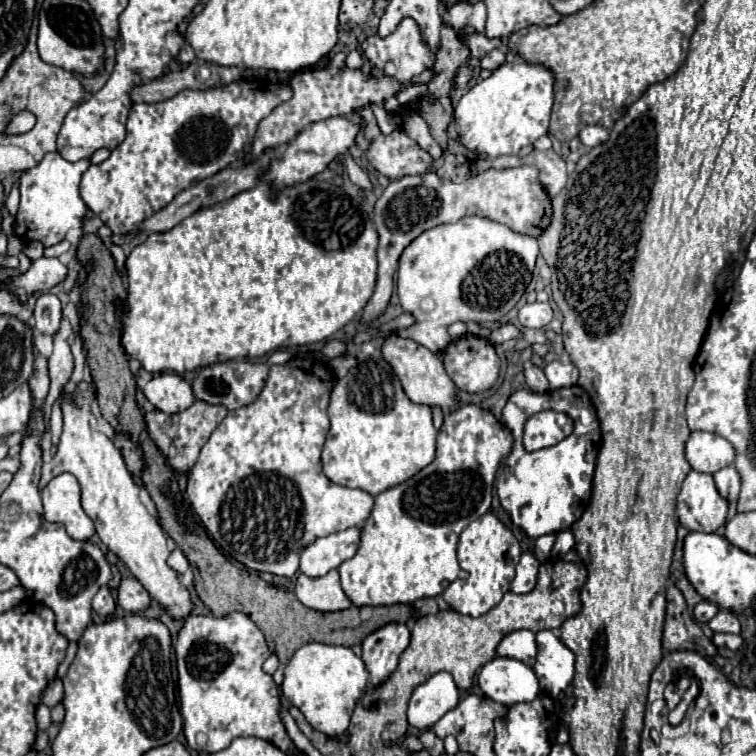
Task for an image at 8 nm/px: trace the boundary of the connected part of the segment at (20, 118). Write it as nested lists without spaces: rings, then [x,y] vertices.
[[[20,111],[18,115],[12,117],[12,121],[10,121],[10,125],[8,125],[8,133],[14,133],[14,135],[26,133],[26,131],[30,131],[30,129],[34,127],[34,123],[36,123],[36,117],[34,117],[32,113]]]

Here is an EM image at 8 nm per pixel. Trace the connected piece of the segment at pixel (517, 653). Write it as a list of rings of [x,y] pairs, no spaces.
[[[528,629],[508,633],[498,645],[498,655],[520,659],[532,667],[536,663],[536,635]]]

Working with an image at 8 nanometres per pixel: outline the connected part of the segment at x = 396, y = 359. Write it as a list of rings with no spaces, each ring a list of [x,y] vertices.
[[[390,335],[384,339],[382,345],[382,357],[390,363],[390,367],[396,371],[406,395],[414,401],[414,403],[424,403],[424,405],[440,405],[444,409],[444,415],[448,415],[448,411],[452,411],[456,407],[456,385],[452,383],[452,379],[448,377],[442,359],[428,351],[426,347],[418,345],[412,339],[404,339],[398,335]]]

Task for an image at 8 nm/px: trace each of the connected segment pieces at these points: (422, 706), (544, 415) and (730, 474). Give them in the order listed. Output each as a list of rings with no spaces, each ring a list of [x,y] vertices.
[[[436,673],[416,687],[408,705],[408,723],[418,729],[432,727],[458,703],[458,687],[448,673]]]
[[[540,411],[524,425],[524,447],[538,451],[542,447],[556,445],[560,439],[572,433],[572,419],[556,411]]]
[[[728,465],[720,471],[714,473],[714,481],[716,481],[716,487],[720,491],[720,495],[726,499],[726,501],[736,501],[738,499],[738,491],[740,491],[740,475],[738,471],[734,469],[734,465]]]

